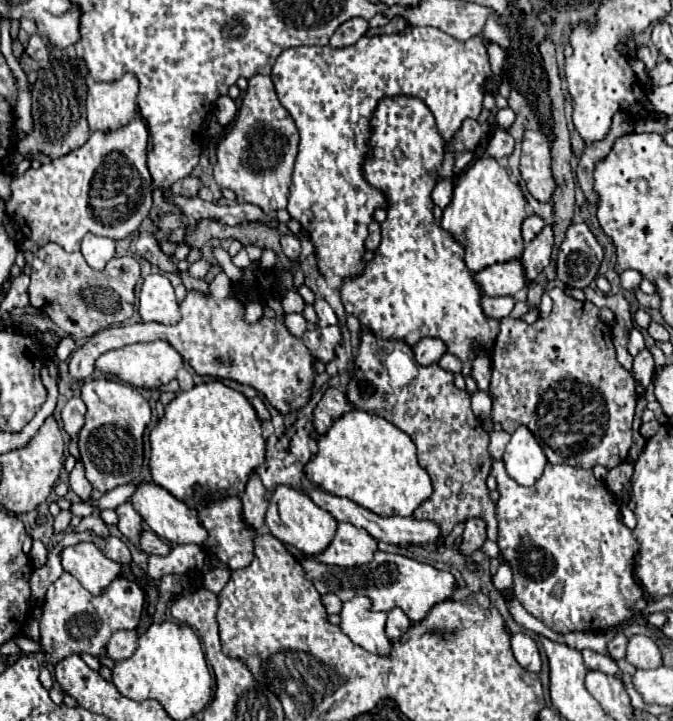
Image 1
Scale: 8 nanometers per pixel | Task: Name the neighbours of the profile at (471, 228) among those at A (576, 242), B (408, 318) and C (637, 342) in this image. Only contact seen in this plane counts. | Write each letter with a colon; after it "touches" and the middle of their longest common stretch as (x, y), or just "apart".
A: apart
B: touches (458, 243)
C: apart

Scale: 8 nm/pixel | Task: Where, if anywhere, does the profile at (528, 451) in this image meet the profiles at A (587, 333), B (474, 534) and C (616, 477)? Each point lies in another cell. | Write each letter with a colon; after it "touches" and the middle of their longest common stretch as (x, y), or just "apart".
A: touches (534, 437)
B: apart
C: apart

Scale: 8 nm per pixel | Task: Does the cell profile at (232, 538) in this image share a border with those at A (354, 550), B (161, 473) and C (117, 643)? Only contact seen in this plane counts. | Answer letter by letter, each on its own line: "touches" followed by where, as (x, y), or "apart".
A: apart
B: touches (217, 498)
C: apart

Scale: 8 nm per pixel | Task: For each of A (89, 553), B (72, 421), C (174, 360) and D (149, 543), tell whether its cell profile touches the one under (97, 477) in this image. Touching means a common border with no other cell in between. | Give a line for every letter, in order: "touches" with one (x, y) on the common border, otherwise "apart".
A: apart
B: touches (84, 414)
C: touches (118, 380)
D: apart

